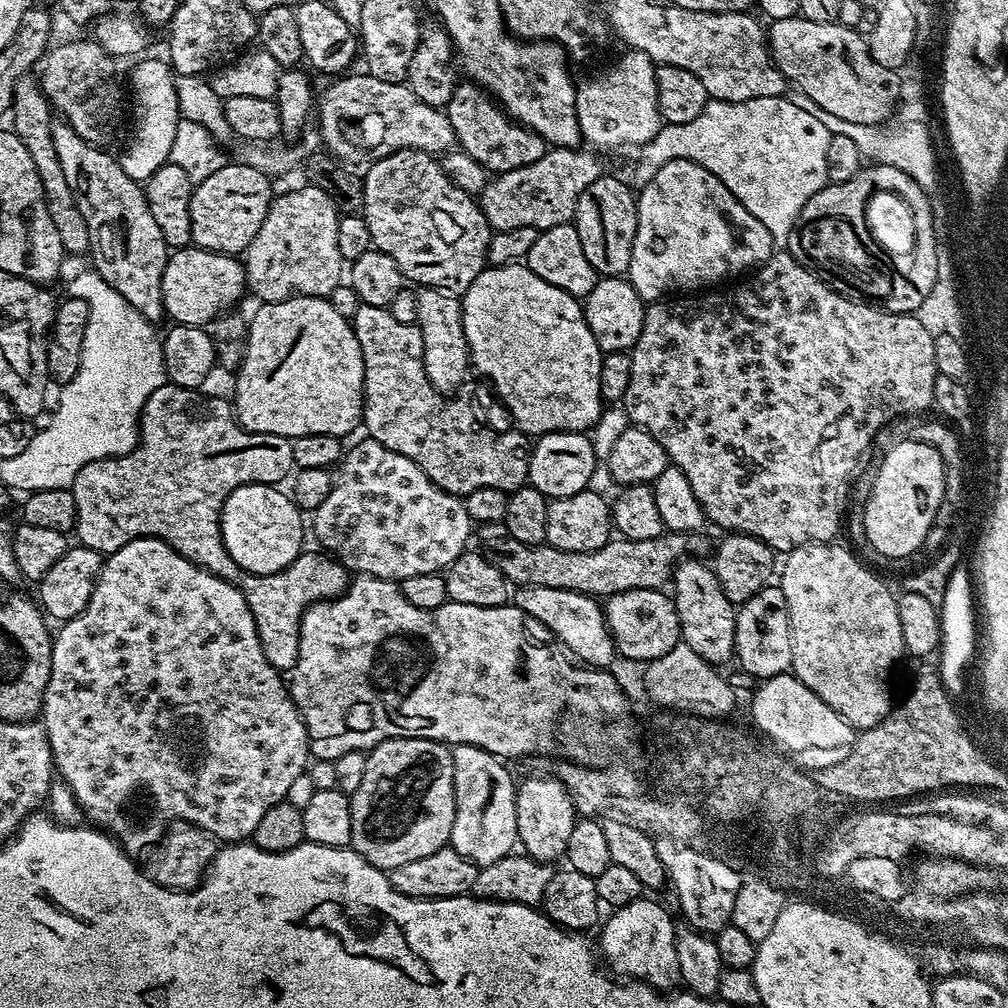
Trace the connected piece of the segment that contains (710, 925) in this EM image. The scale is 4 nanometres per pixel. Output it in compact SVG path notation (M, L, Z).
M683 855L674 859L674 870L667 879L670 888L676 891L676 900L680 903L680 912L685 916L687 927L696 929L697 932L715 934L732 923L732 911L734 910L734 898L741 891L741 873L735 868L724 869L723 865L712 863L712 860L702 856Z

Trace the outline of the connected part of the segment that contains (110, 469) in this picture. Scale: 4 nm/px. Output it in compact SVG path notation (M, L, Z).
M165 382L162 386L158 386L158 390L154 390L154 394L150 394L150 398L146 398L146 406L140 411L140 438L133 452L128 452L124 456L111 456L105 460L98 462L90 462L86 466L82 466L82 470L78 470L78 474L74 478L71 486L71 492L74 496L74 503L77 506L76 524L74 536L77 536L79 543L85 548L93 548L95 552L101 554L111 554L119 550L122 546L126 546L135 540L141 540L143 536L155 536L158 540L165 540L178 554L182 554L182 558L186 558L190 562L194 562L200 568L205 568L210 574L214 574L223 580L229 580L235 584L237 588L243 592L246 598L246 606L250 606L250 614L254 614L254 622L258 630L258 638L262 650L266 654L266 658L278 670L291 670L295 668L298 662L298 646L300 645L300 623L304 617L304 611L311 604L317 604L319 600L335 600L336 597L342 595L348 589L350 583L350 573L339 560L331 555L325 554L323 551L308 552L301 551L290 566L286 566L282 571L275 572L269 576L255 576L252 572L246 572L238 566L238 562L234 562L234 558L230 558L230 554L226 550L226 542L220 533L220 515L224 509L226 498L230 498L230 494L234 490L238 490L247 484L271 484L279 485L279 480L287 481L293 475L296 463L294 462L294 450L292 449L292 440L287 436L279 436L278 434L266 434L265 432L248 432L245 428L241 428L239 420L236 419L236 413L233 405L228 404L220 396L207 396L207 391L197 390L195 388L183 388L171 382Z

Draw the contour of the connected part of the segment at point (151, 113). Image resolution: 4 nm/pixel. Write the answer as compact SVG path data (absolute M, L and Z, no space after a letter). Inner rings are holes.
M152 58L143 60L141 59L138 62L141 63L135 68L130 82L132 86L132 92L130 88L130 118L134 120L132 136L126 150L118 158L126 174L129 174L130 178L134 178L137 182L146 182L152 176L154 170L167 163L180 119L179 108L177 106L176 83L171 65L165 59L164 61Z

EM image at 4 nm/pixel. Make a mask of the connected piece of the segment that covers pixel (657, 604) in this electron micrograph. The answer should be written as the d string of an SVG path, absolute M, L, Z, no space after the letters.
M658 588L626 590L607 597L603 605L604 620L616 644L617 653L626 659L649 662L662 658L681 643L680 619L676 613L676 602L667 591Z

